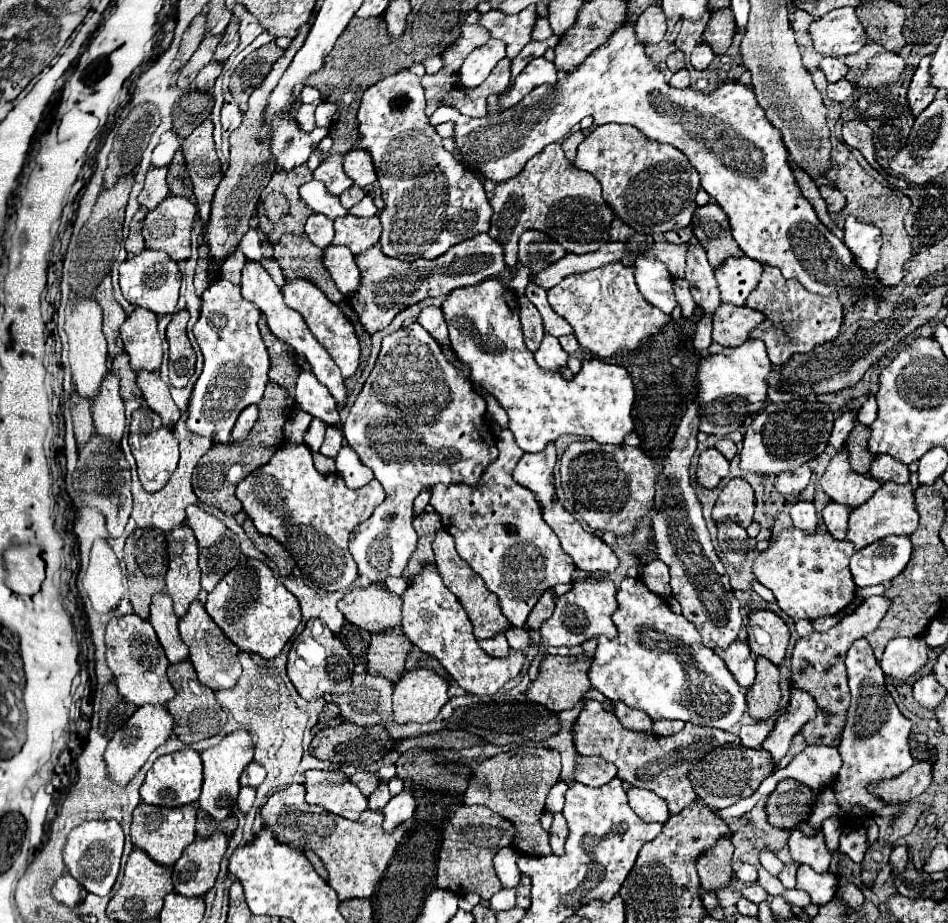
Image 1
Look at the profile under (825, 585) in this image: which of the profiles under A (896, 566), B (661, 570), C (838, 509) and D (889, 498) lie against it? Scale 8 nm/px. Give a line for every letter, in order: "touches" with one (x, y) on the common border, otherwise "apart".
A: touches (850, 569)
B: apart
C: touches (834, 537)
D: touches (851, 543)

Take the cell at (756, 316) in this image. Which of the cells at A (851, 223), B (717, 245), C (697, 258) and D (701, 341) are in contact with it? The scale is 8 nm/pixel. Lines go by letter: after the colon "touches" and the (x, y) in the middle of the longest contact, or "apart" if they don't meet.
A: apart
B: apart
C: touches (717, 309)
D: touches (711, 329)

